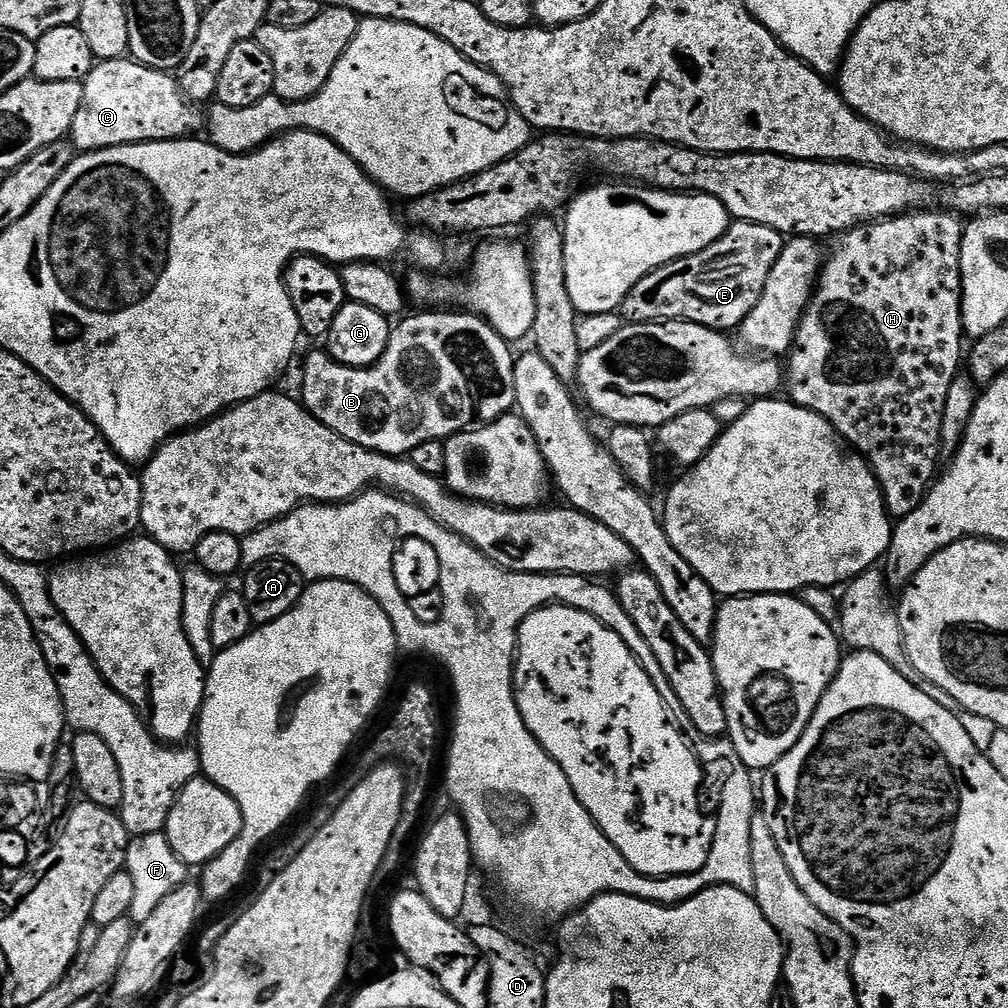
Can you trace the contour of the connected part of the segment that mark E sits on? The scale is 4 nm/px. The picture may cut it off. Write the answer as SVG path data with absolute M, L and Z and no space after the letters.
M745 220L729 223L726 234L706 246L706 250L646 274L646 278L626 294L618 311L629 324L688 320L717 330L739 329L750 310L754 310L785 243L785 237L770 226Z

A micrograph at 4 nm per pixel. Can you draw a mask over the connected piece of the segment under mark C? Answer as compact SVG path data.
M131 58L119 60L101 60L92 69L92 73L82 81L84 93L82 106L74 114L70 139L77 153L97 152L103 148L117 148L123 144L143 144L153 140L178 140L191 137L205 127L206 116L199 112L195 103L189 102L180 90L175 75L159 72L157 68L147 68Z

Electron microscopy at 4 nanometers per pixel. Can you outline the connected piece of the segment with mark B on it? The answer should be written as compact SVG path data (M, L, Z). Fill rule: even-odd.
M420 310L417 316L407 316L393 327L382 358L369 368L351 368L316 352L305 358L302 403L318 422L371 452L404 458L422 442L445 441L455 432L463 432L475 416L477 421L487 422L515 409L514 352L508 349L509 341L503 340L482 317L464 310Z

